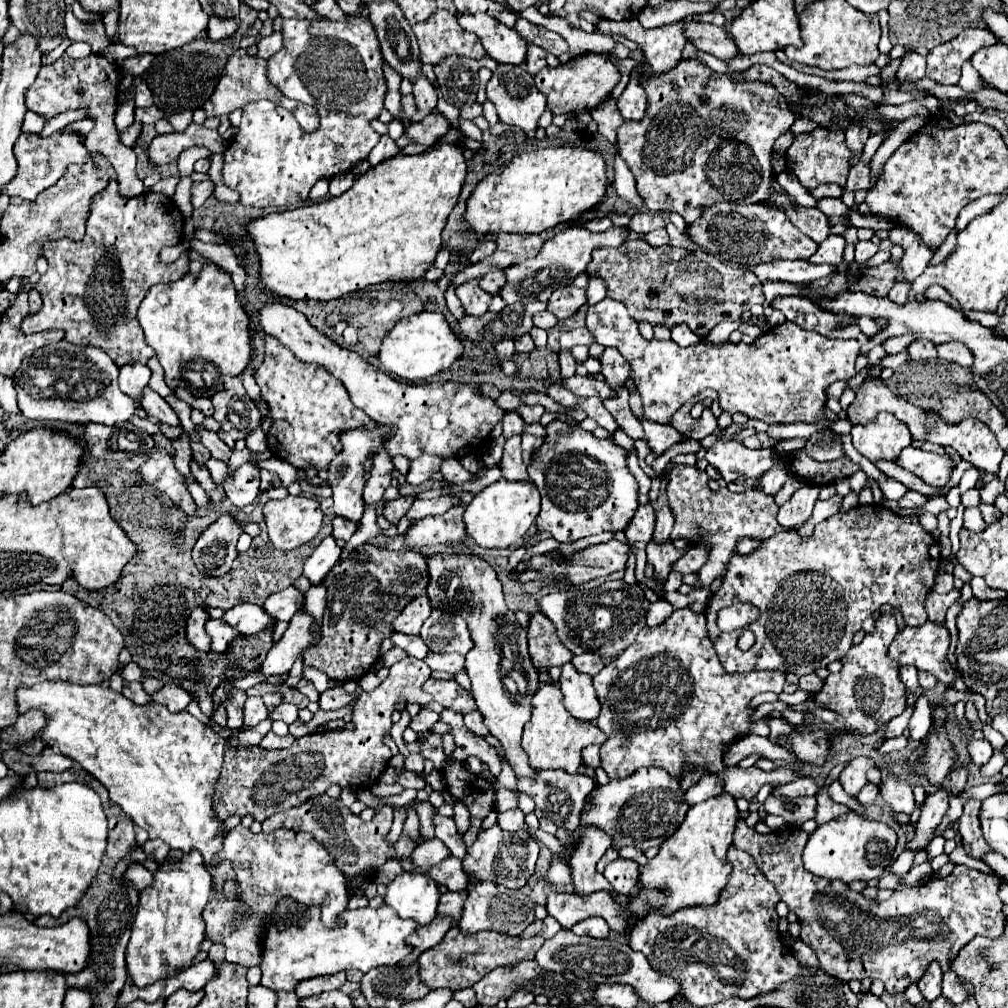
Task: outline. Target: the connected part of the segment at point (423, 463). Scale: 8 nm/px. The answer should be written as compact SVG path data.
M421 455L419 459L411 461L411 467L409 467L409 473L407 473L407 481L411 485L419 485L423 481L427 481L433 473L439 471L441 463L443 463L445 457L437 457L437 455Z

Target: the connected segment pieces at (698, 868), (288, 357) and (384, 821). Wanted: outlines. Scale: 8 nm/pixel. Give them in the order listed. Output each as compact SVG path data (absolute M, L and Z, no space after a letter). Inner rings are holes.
M715 795L703 803L689 807L689 815L685 815L685 823L661 845L659 855L649 859L649 863L641 869L641 885L643 887L659 887L667 893L665 905L659 909L669 915L681 907L715 903L719 891L725 887L727 877L731 873L731 865L725 865L725 851L733 843L735 825L739 821L739 809L735 805L733 795Z
M271 335L265 339L263 365L253 377L261 387L261 395L269 403L275 419L275 425L267 435L269 451L297 469L325 469L325 465L329 465L331 459L341 451L341 431L361 425L369 429L375 427L375 423L359 407L353 407L349 393L339 379L333 379L333 375L329 375L321 365L299 361Z
M323 793L319 797L309 799L307 803L299 805L299 807L293 807L289 811L271 815L267 821L263 821L263 831L273 833L277 829L291 829L291 831L307 831L307 833L311 833L313 839L319 841L329 851L329 855L333 855L335 865L339 867L339 871L345 875L347 883L351 885L359 877L373 879L377 869L387 859L395 857L393 845L389 845L385 841L385 835L391 829L391 821L393 821L393 809L389 805L377 807L375 819L365 823L365 821L359 819L359 815L353 815L351 809L341 803L341 799L333 799L333 797Z

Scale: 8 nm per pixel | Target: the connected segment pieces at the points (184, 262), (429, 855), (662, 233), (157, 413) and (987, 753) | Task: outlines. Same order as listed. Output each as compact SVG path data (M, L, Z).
M115 179L93 197L89 207L83 241L57 239L43 245L49 269L35 285L43 293L43 305L37 313L21 321L21 331L61 329L69 343L101 347L117 367L135 361L145 365L155 351L145 343L137 309L151 285L171 283L189 273L189 251L183 251L173 263L165 265L159 261L163 247L183 243L183 215L173 205L173 199L161 193L149 191L131 199L121 197Z
M433 837L433 839L423 841L421 845L417 845L409 859L415 865L417 873L427 873L429 867L433 867L435 863L443 861L445 857L449 857L449 849L445 847L445 843L441 839Z
M655 229L655 231L647 233L647 235L643 235L643 239L645 239L647 243L655 245L655 247L661 247L661 245L667 245L667 243L669 243L669 235L667 235L665 229Z
M149 387L143 391L143 399L141 399L141 407L155 419L167 423L167 425L173 425L173 427L181 427L181 421L177 417L177 413L167 405L167 401L157 395L155 391L151 391Z
M969 737L967 739L969 741L969 755L971 755L971 759L973 759L973 763L975 765L987 765L989 763L989 759L991 759L991 755L993 755L993 747L991 747L991 743L987 741L987 739L981 739L981 741L977 741L977 739L973 739L973 737Z

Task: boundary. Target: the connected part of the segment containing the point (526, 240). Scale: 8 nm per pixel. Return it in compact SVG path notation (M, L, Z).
M499 233L497 235L497 251L483 259L481 263L467 265L461 273L455 275L453 287L459 287L457 279L469 281L469 279L481 279L491 269L505 269L521 259L535 257L537 251L543 245L541 235L517 235L517 233Z

